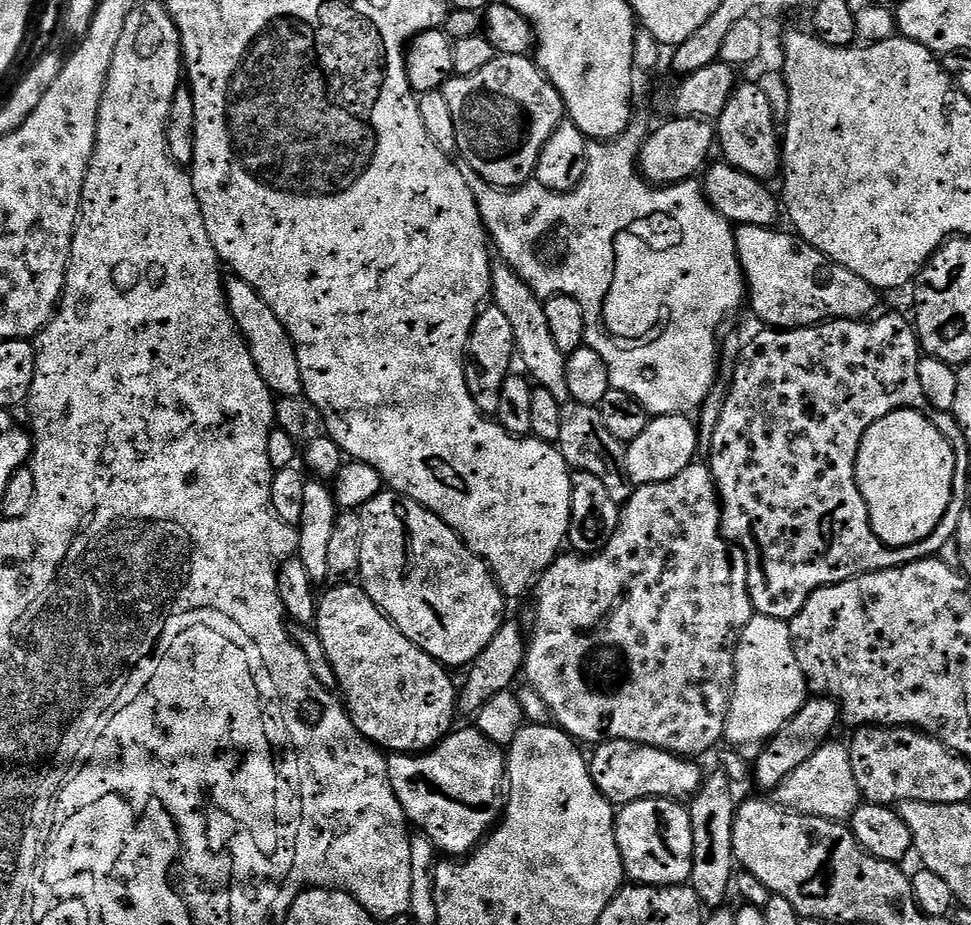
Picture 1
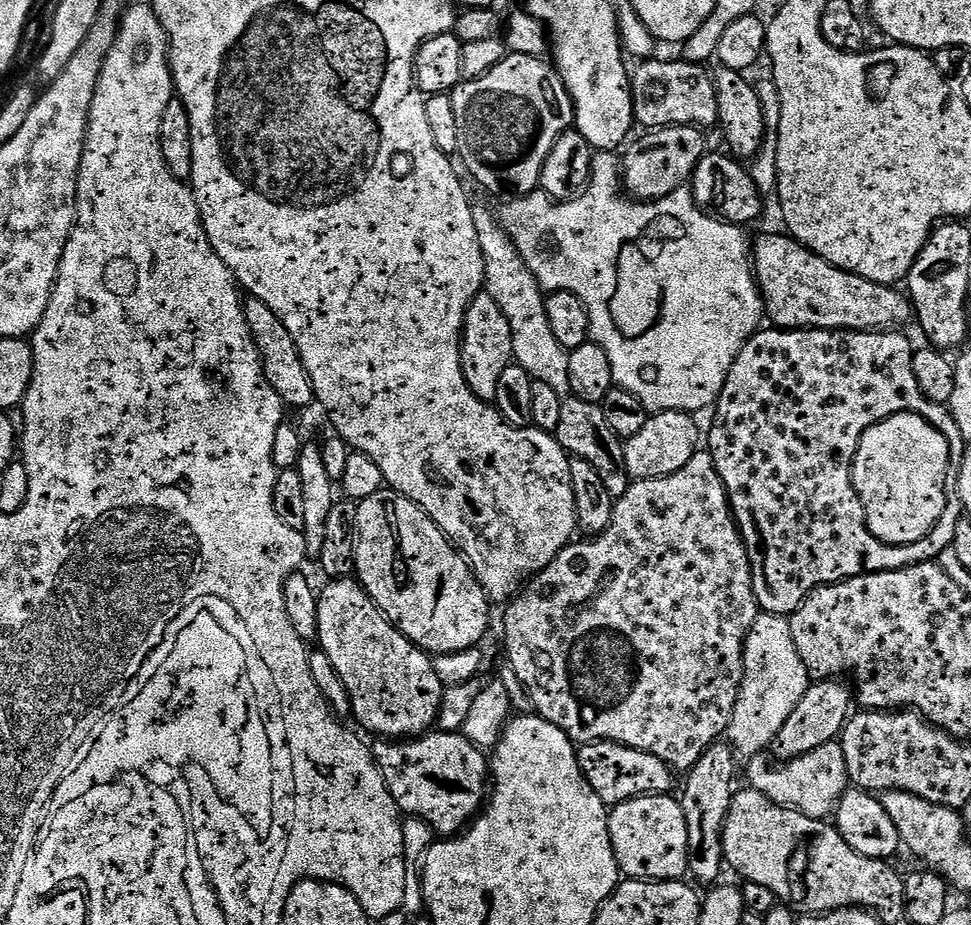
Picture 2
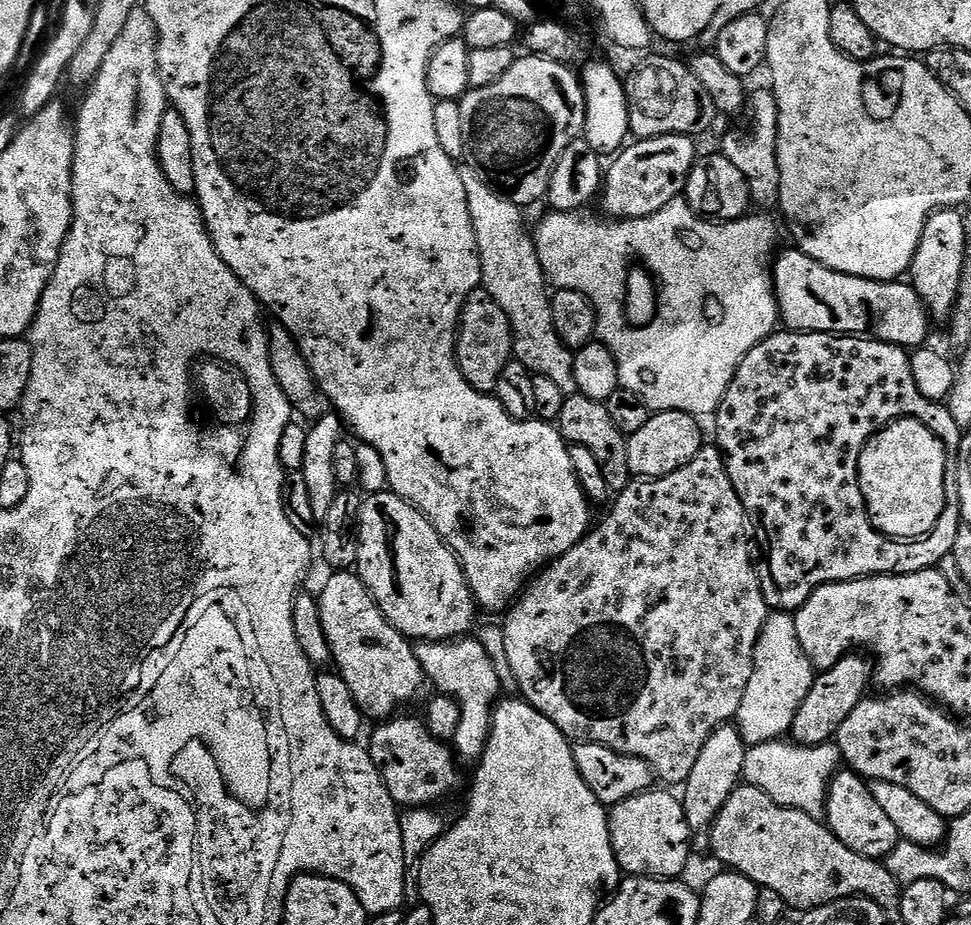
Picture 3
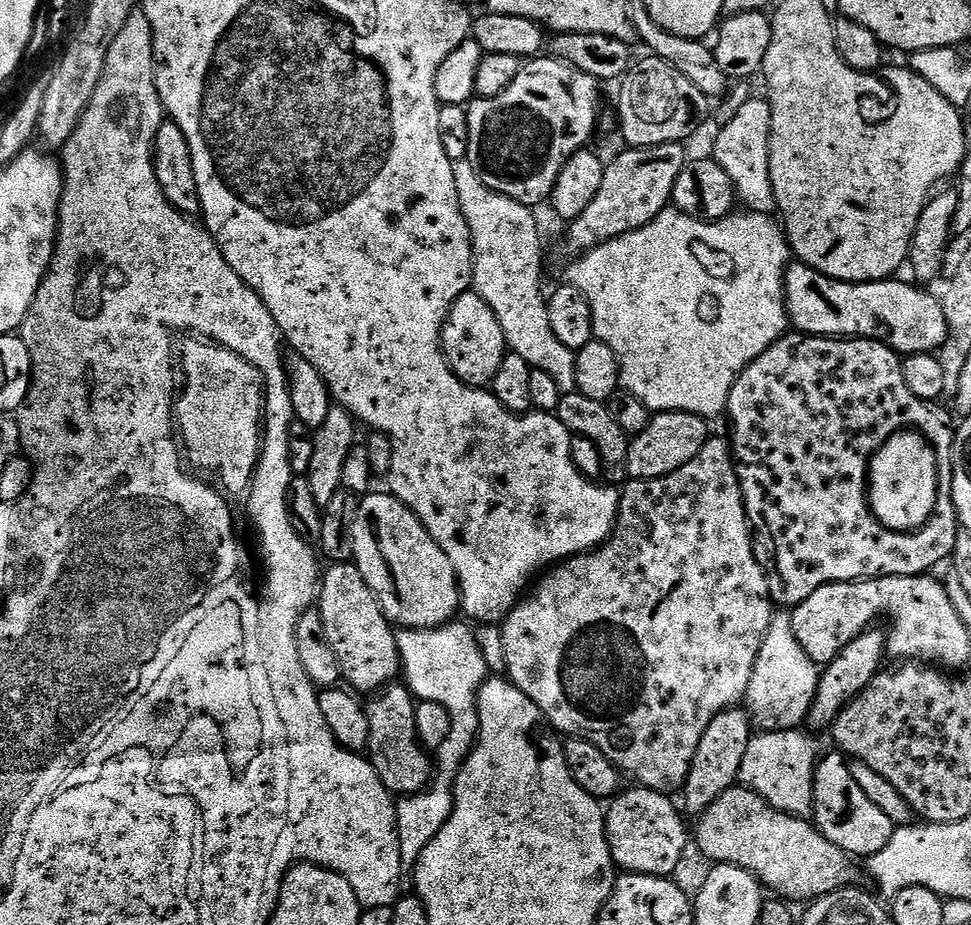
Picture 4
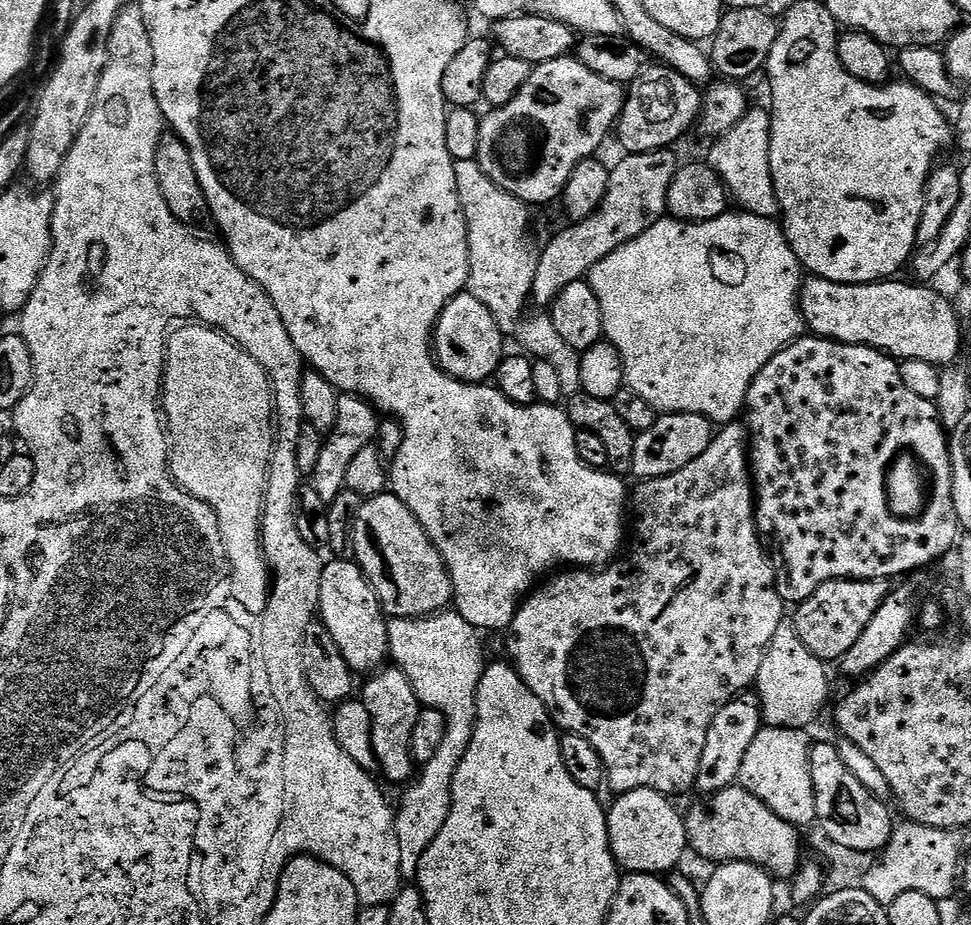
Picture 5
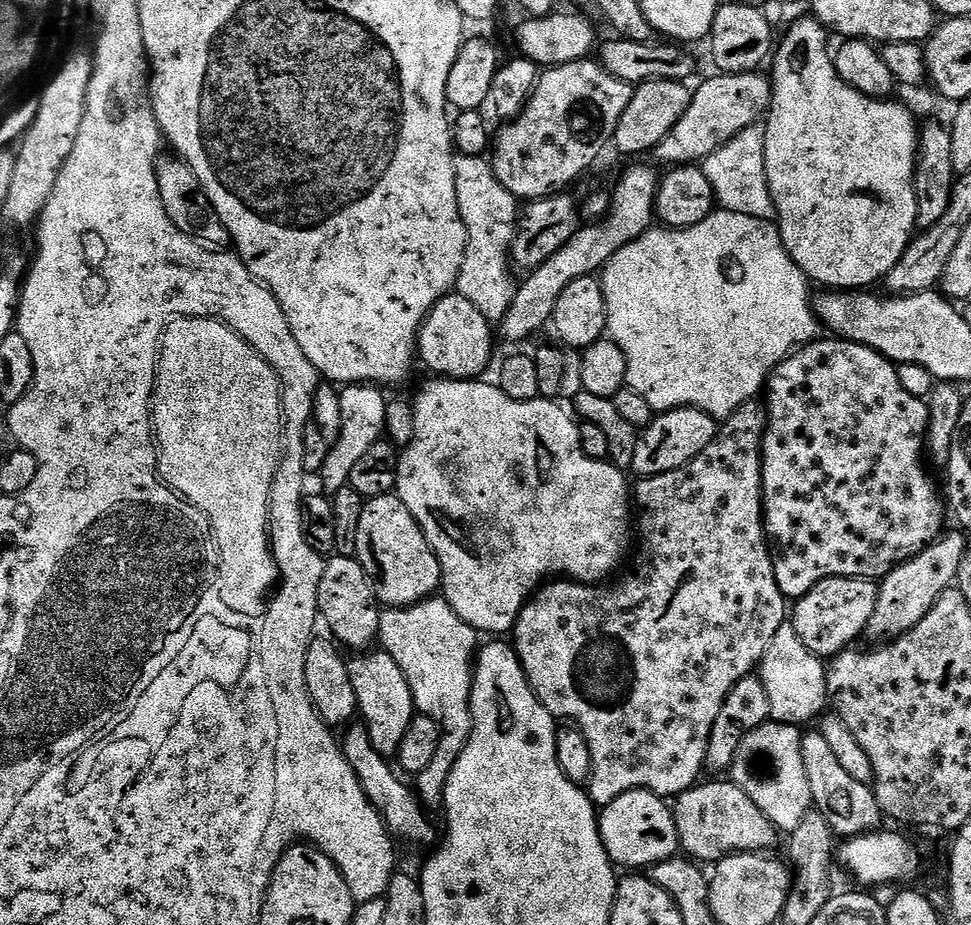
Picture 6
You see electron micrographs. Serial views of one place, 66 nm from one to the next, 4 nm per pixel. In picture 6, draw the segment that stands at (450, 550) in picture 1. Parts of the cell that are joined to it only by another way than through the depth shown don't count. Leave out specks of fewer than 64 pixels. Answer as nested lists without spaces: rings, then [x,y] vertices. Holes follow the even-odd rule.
[[[389,494],[386,496],[371,497],[365,503],[364,509],[357,518],[357,542],[354,559],[362,566],[368,576],[372,588],[376,592],[376,599],[381,605],[390,608],[409,608],[410,605],[435,597],[441,591],[440,567],[434,550],[426,542],[424,531],[418,526],[414,514],[406,510],[399,496]]]

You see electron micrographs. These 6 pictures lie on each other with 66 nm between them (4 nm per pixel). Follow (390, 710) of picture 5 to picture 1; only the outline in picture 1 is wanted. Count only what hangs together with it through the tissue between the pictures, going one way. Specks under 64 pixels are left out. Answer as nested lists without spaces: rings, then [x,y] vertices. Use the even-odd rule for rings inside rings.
[[[475,726],[464,728],[461,732],[459,730],[449,732],[448,736],[427,754],[392,754],[387,757],[387,762],[390,786],[402,806],[402,810],[408,816],[409,825],[413,829],[419,830],[426,838],[430,838],[430,842],[436,848],[437,853],[443,854],[445,857],[467,857],[468,853],[477,847],[483,841],[484,837],[496,827],[498,821],[504,815],[504,806],[506,803],[506,752],[501,745],[495,744],[490,738],[486,738],[486,734],[482,734],[480,729]]]

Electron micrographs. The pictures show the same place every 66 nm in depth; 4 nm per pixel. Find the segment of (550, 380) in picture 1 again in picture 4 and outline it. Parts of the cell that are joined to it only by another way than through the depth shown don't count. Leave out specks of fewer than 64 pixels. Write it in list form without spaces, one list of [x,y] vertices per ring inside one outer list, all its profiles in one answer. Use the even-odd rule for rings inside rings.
[[[457,160],[452,165],[454,170],[454,186],[458,186],[458,202],[462,206],[462,214],[468,223],[472,239],[472,287],[480,297],[494,310],[509,349],[514,354],[526,358],[530,367],[546,370],[554,382],[558,382],[558,390],[562,394],[576,391],[576,353],[570,350],[554,334],[550,327],[550,310],[544,292],[544,244],[540,241],[540,224],[529,205],[514,202],[514,198],[506,198],[506,194],[498,194],[498,190],[490,190],[486,182],[474,170],[474,166],[466,160]]]

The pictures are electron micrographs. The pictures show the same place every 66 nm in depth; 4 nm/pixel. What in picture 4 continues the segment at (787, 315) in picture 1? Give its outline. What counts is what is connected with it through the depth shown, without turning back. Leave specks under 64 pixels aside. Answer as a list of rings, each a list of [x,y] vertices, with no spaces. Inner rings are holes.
[[[792,262],[789,263],[788,270],[784,274],[784,305],[788,308],[791,327],[800,334],[877,340],[904,356],[913,356],[916,352],[935,353],[943,346],[943,342],[947,338],[943,306],[936,296],[934,298],[930,293],[915,288],[915,286],[920,286],[912,284],[903,284],[900,278],[851,284],[845,280],[831,280],[826,274],[814,270],[808,264]]]

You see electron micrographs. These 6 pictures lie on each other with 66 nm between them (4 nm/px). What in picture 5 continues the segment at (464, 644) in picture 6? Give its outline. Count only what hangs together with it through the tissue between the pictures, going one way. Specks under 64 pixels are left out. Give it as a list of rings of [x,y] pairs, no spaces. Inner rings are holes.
[[[455,610],[437,612],[423,618],[388,620],[388,655],[391,663],[406,674],[414,694],[425,708],[438,710],[446,722],[446,734],[438,746],[438,754],[419,769],[418,775],[403,789],[404,797],[396,812],[396,837],[402,852],[400,878],[415,881],[422,854],[438,838],[438,830],[446,826],[452,805],[452,783],[460,759],[472,741],[476,725],[476,691],[486,667],[481,633]]]

